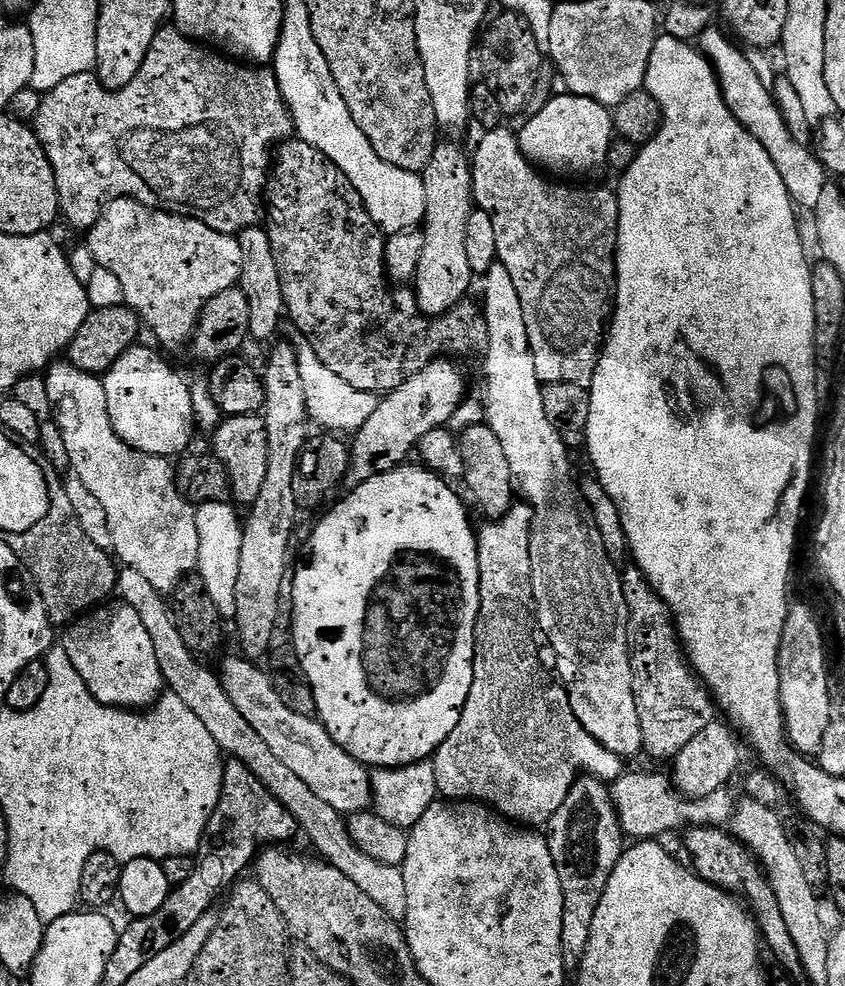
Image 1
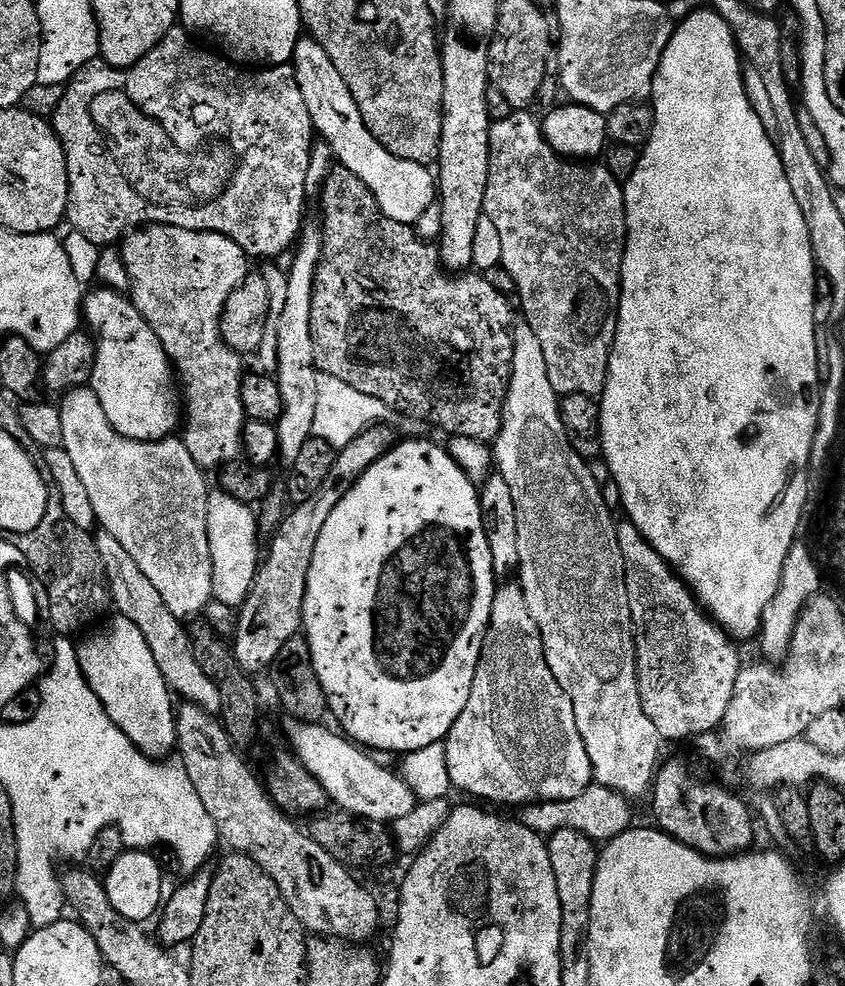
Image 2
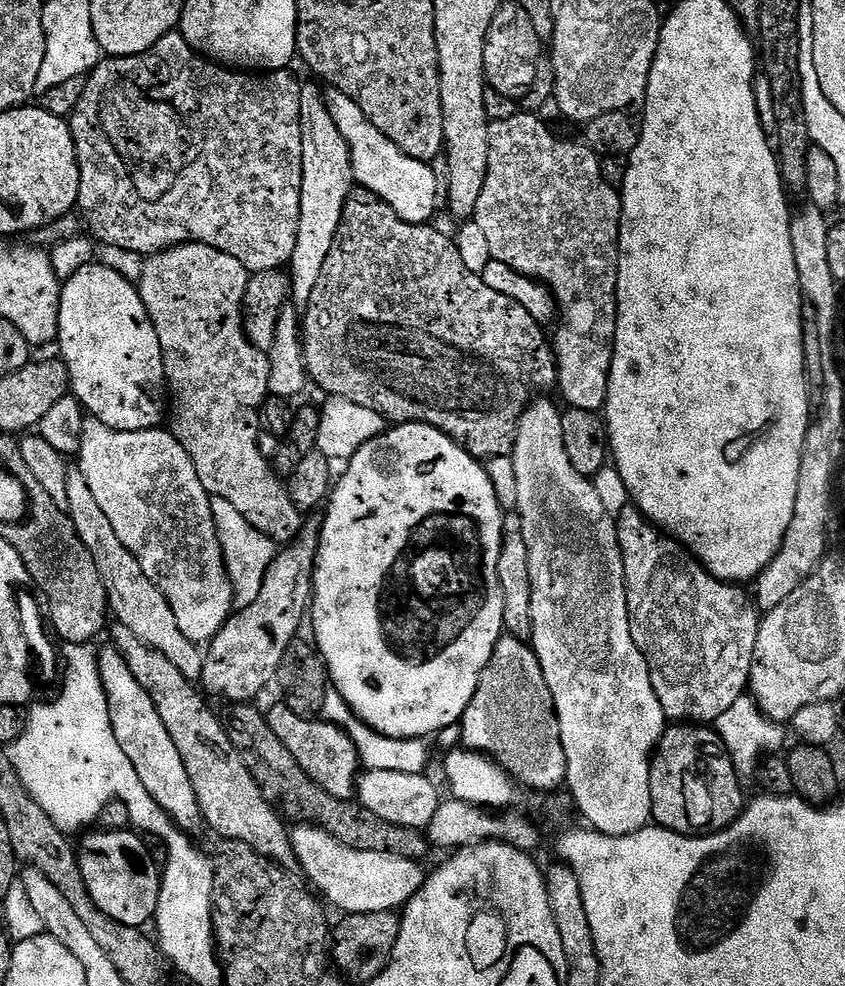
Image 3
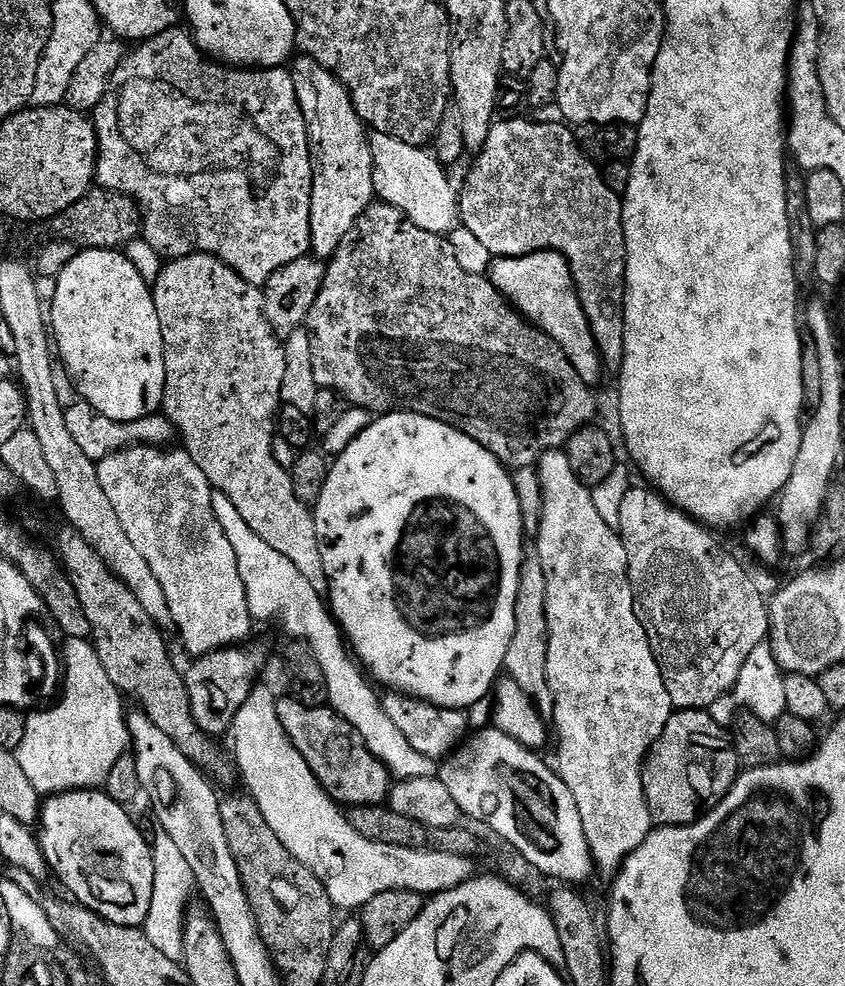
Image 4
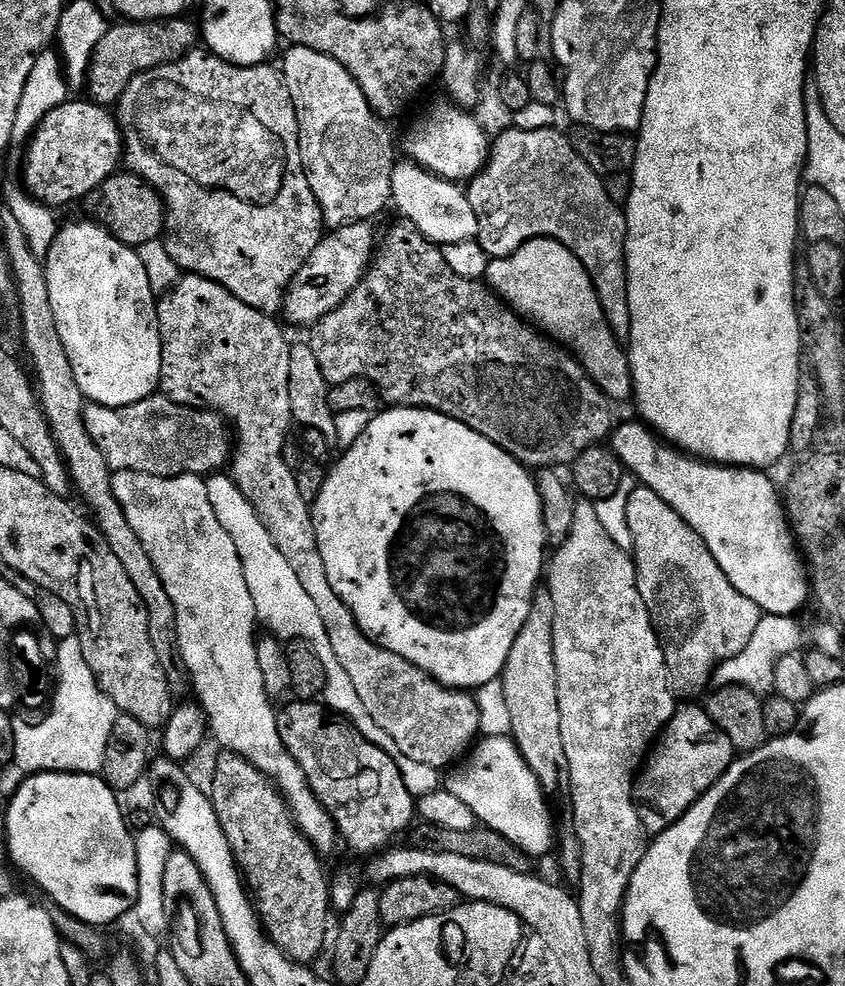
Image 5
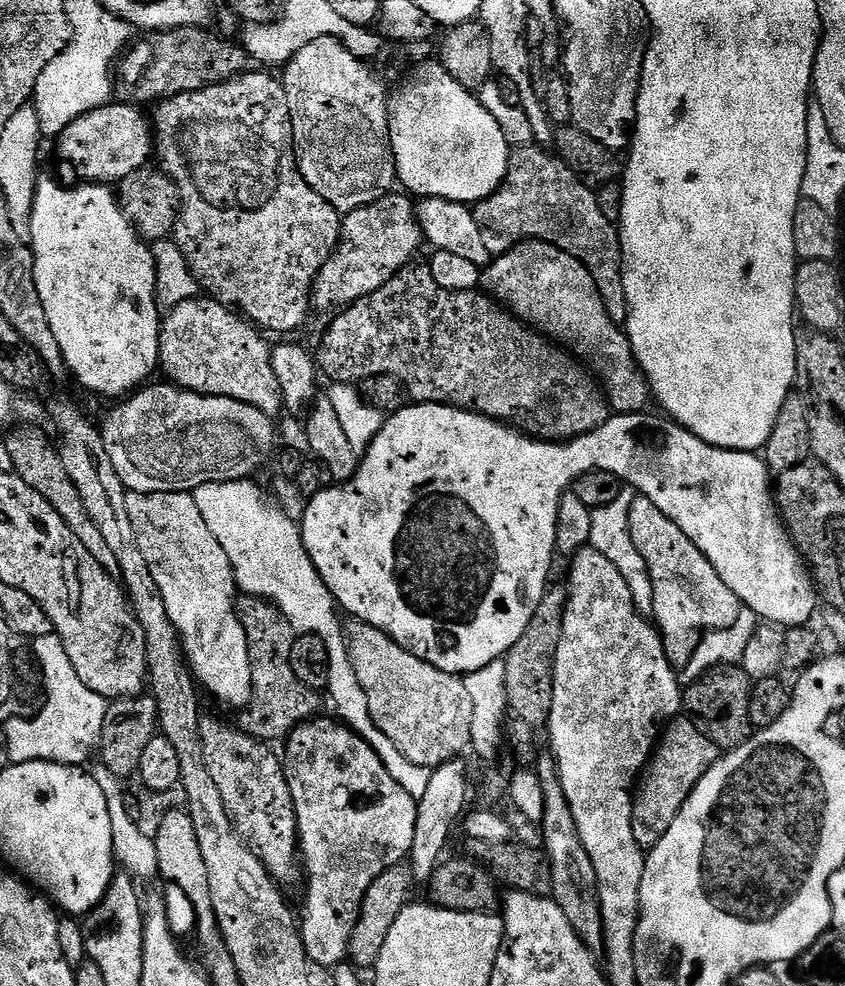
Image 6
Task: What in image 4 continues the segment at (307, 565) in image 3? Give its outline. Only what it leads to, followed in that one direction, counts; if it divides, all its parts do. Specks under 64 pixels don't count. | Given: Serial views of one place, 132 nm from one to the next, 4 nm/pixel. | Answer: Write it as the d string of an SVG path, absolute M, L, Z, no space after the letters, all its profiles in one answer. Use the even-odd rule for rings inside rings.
M233 646L231 648L219 648L217 652L207 652L204 656L195 657L192 665L184 672L186 682L186 694L190 698L190 710L194 714L194 722L200 731L209 738L216 736L227 737L232 731L232 723L242 710L246 698L250 698L252 689L257 687L260 671L264 668L264 652L260 648L244 648L248 646Z

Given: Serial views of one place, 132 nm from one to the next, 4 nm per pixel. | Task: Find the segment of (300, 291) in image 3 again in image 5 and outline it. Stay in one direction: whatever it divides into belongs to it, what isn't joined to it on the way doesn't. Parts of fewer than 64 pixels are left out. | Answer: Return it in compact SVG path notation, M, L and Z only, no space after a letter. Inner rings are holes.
M292 46L287 50L289 52L285 54L284 65L282 65L284 81L290 90L290 94L294 98L294 106L296 107L296 117L298 118L298 126L300 127L300 153L302 154L302 162L304 163L304 172L308 175L310 190L314 190L314 198L318 202L318 206L324 215L325 225L327 225L329 229L334 229L341 228L347 224L362 224L375 221L375 216L378 215L384 207L389 207L392 198L392 179L394 178L394 170L398 163L398 157L396 157L398 144L397 141L396 144L392 141L392 132L388 129L391 127L376 115L376 111L370 106L370 102L366 102L366 94L362 94L358 82L354 82L350 70L346 70L346 66L342 66L342 62L338 62L318 50L310 50L309 48Z

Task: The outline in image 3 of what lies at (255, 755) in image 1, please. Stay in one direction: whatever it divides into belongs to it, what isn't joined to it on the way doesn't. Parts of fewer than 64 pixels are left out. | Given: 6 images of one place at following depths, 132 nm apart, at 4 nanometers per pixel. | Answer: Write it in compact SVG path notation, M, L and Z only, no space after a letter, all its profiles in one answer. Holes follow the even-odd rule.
M72 466L68 469L66 484L68 516L74 522L74 529L78 532L78 537L85 543L86 550L93 555L94 563L98 568L98 574L108 591L108 607L116 614L119 623L126 625L134 634L154 650L166 654L186 678L196 682L204 674L204 652L197 645L182 634L181 627L178 626L178 618L174 618L174 610L170 602L158 590L156 583L150 579L142 570L138 558L122 544L122 538L114 534L114 526L110 526L110 518L106 518L106 513L102 511L102 506L98 506L94 494L90 491L90 485L86 482L79 467Z

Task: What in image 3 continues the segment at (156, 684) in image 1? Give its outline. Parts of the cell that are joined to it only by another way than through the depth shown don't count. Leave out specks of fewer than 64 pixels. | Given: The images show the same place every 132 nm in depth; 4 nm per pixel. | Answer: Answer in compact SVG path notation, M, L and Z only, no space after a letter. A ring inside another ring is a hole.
M114 646L99 649L98 663L100 677L108 695L110 706L110 722L114 726L114 734L118 738L118 746L126 750L126 758L138 770L138 778L142 778L142 786L162 806L162 810L172 819L179 831L192 834L205 827L204 814L200 802L194 792L190 774L186 774L186 766L182 762L182 754L178 754L178 746L174 746L174 738L166 730L150 694L138 682L138 678L130 672L126 658Z

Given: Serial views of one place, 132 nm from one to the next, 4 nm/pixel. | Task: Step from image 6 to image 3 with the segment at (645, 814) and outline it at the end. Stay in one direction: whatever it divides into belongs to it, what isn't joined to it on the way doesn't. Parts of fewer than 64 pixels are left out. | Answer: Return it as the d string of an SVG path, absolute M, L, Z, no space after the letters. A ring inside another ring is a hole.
M680 722L665 727L656 751L652 753L650 766L650 802L652 820L661 828L669 828L679 836L699 836L721 832L729 828L746 807L744 792L740 789L742 777L736 772L728 754L727 746L715 730L691 722Z

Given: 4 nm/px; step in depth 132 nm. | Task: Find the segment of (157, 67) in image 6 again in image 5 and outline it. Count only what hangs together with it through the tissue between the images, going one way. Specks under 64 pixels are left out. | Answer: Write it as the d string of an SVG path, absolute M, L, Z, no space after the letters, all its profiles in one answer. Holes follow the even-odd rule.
M188 18L119 23L113 23L102 38L102 42L94 46L86 81L86 92L89 92L87 95L93 104L119 105L126 86L130 86L132 79L140 72L154 70L158 66L174 62L193 51L198 44L197 25L195 28Z

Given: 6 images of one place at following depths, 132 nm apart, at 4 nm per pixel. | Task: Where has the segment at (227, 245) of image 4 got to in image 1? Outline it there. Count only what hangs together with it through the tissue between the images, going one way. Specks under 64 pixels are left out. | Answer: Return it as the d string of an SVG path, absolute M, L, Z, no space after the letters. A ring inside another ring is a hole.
M175 26L161 27L156 33L138 74L126 87L109 90L96 79L91 71L76 74L64 82L59 82L58 86L54 86L49 92L43 93L34 119L36 141L40 144L56 179L60 216L68 219L74 227L81 228L81 230L91 228L111 200L125 198L134 199L139 204L145 204L147 208L157 208L159 212L175 212L177 216L188 216L191 220L202 222L219 232L239 234L248 228L255 228L262 220L262 197L265 195L266 181L270 175L270 149L289 139L293 132L292 115L284 104L275 72L264 66L245 66L231 58L225 58L201 46L197 41L189 40Z

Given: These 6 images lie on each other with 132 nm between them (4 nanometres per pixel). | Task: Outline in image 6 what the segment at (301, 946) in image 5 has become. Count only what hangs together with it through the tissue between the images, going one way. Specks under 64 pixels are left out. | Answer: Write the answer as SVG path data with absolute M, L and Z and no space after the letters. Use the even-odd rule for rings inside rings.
M201 715L200 737L202 738L202 754L206 758L206 770L210 770L210 778L214 778L218 791L222 793L222 802L226 802L226 810L232 819L232 825L238 830L245 844L255 852L258 859L265 864L273 880L285 882L292 880L298 872L298 849L300 847L300 830L296 825L296 807L292 801L292 791L288 785L285 765L263 744L255 740L248 732L219 720L216 716Z

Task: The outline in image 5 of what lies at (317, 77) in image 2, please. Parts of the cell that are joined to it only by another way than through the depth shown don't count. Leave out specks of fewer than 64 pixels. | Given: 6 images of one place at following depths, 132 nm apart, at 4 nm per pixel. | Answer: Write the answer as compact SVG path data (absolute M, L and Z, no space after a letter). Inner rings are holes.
M415 162L397 163L392 179L391 203L407 223L414 225L427 240L441 246L476 240L480 235L474 206L470 206L467 191L459 183L443 180Z

